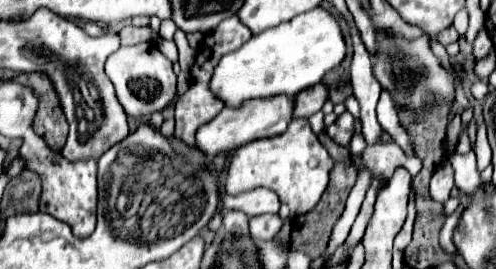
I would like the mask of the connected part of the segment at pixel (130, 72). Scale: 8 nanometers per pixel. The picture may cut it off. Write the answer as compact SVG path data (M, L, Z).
M147 41L147 43L139 43L139 45L131 45L131 47L119 47L105 63L105 73L111 79L115 91L117 91L117 99L123 105L125 113L129 117L141 119L141 117L149 117L155 111L165 109L173 97L175 97L175 83L177 77L173 73L173 65L171 61L157 49L155 43Z

